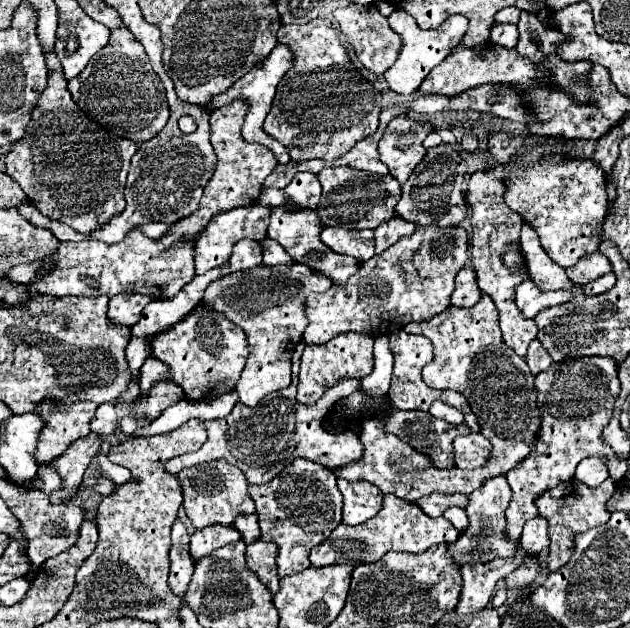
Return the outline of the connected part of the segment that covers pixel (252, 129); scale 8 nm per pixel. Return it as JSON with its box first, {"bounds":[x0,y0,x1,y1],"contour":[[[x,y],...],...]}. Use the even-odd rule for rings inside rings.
{"bounds":[212,43,294,163],"contour":[[[278,43],[276,49],[272,49],[272,53],[270,53],[260,65],[256,65],[250,73],[246,73],[244,77],[240,77],[226,93],[212,97],[212,107],[214,107],[214,109],[220,109],[220,107],[224,107],[224,105],[230,105],[230,103],[236,101],[236,99],[244,101],[244,103],[248,105],[248,113],[246,113],[246,119],[244,119],[244,125],[242,125],[242,137],[244,137],[244,141],[248,141],[248,143],[260,143],[260,145],[268,147],[268,149],[274,153],[274,157],[278,157],[278,163],[290,161],[288,149],[286,149],[284,145],[280,145],[276,139],[266,137],[266,133],[262,131],[262,123],[264,123],[264,119],[266,119],[266,115],[268,115],[268,111],[270,111],[270,107],[272,107],[272,99],[274,99],[274,95],[276,95],[278,83],[282,81],[282,77],[286,75],[286,71],[292,67],[292,59],[294,59],[292,51],[290,51],[286,45],[280,45],[280,43]]]}

